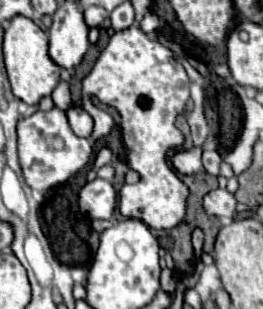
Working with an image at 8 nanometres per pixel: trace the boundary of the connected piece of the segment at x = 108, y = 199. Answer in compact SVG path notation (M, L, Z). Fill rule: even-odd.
M96 178L80 190L80 210L90 220L110 220L116 208L116 190L108 180Z

